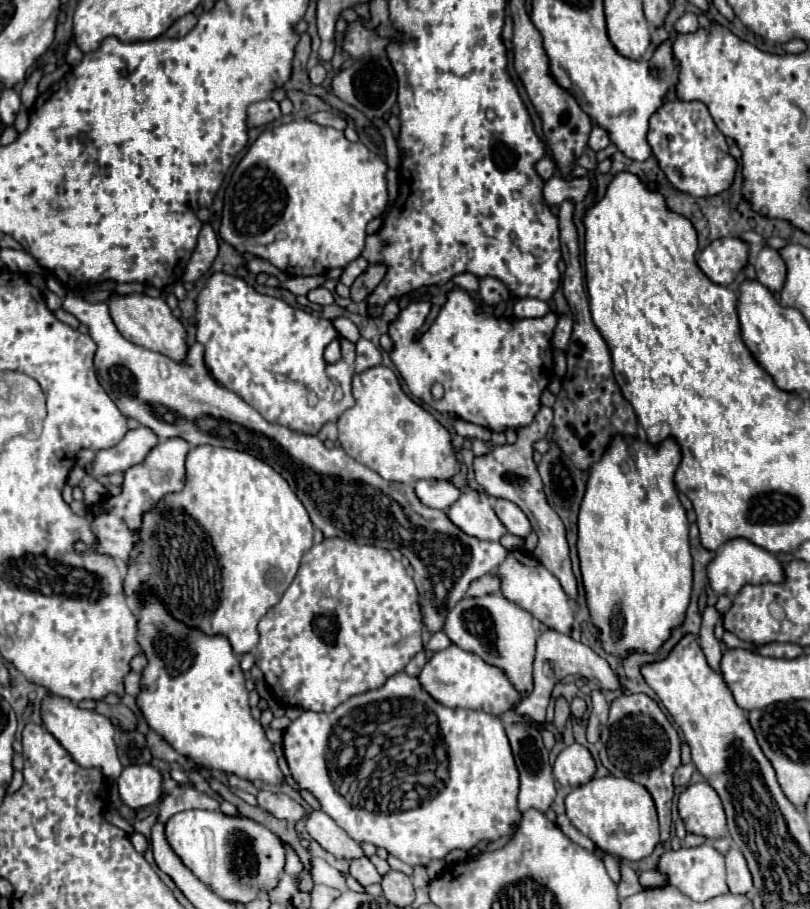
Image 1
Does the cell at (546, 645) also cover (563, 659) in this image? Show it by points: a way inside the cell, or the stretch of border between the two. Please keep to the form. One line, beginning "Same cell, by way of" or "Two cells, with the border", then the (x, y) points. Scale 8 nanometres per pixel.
Same cell, by way of (554, 654)

